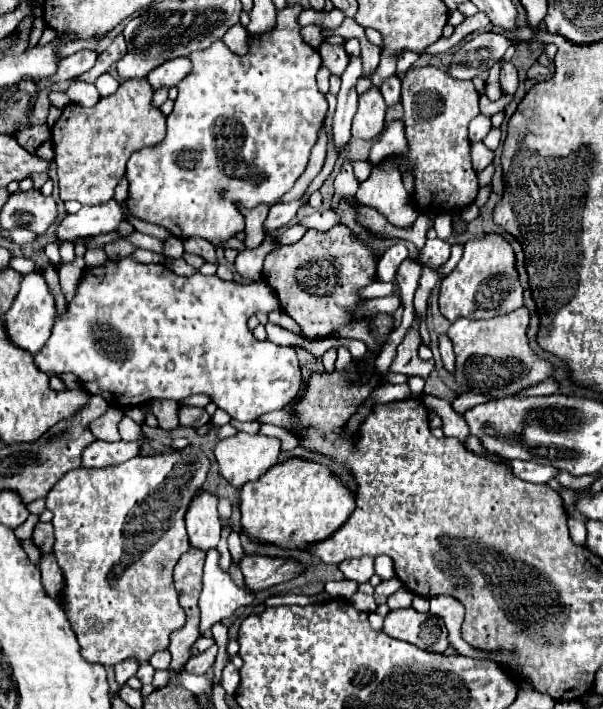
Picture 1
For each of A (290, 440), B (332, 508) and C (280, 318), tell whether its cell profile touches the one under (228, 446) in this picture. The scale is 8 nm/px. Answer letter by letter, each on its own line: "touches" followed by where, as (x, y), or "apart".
A: touches (272, 437)
B: touches (261, 476)
C: apart

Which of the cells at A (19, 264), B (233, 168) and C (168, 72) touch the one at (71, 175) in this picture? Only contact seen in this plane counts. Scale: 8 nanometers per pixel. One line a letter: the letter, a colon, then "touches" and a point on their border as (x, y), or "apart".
A: apart
B: touches (145, 146)
C: touches (149, 85)

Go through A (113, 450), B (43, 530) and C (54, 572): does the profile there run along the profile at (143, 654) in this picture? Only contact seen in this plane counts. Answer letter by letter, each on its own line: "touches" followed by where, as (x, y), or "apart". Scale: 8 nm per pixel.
A: touches (108, 466)
B: touches (54, 536)
C: touches (61, 575)

